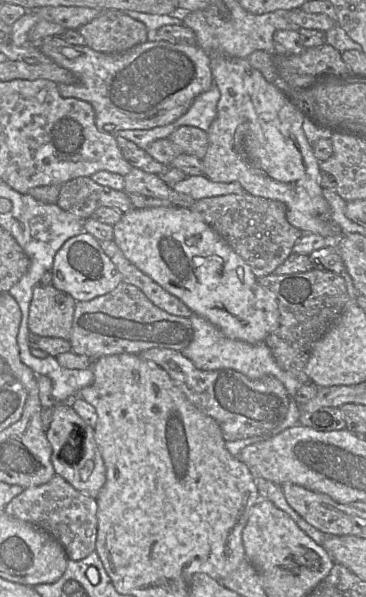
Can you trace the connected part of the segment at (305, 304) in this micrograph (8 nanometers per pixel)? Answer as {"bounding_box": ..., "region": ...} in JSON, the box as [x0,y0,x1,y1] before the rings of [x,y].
{"bounding_box":[257,269,350,384],"region":[[[312,269],[302,273],[282,275],[270,274],[259,277],[257,281],[260,285],[273,291],[277,296],[280,314],[279,325],[265,339],[277,365],[303,384],[312,382],[305,373],[305,367],[310,358],[313,347],[350,303],[350,296],[347,292],[344,278],[340,274],[331,271]]]}

